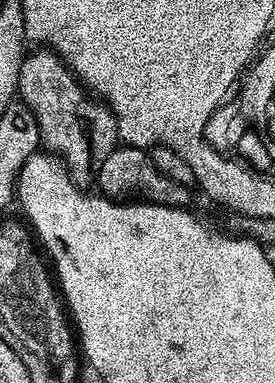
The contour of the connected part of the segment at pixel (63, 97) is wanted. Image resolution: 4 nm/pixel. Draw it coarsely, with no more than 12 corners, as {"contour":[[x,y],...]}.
{"contour":[[47,49],[16,95],[41,144],[87,185],[120,143],[111,107]]}

